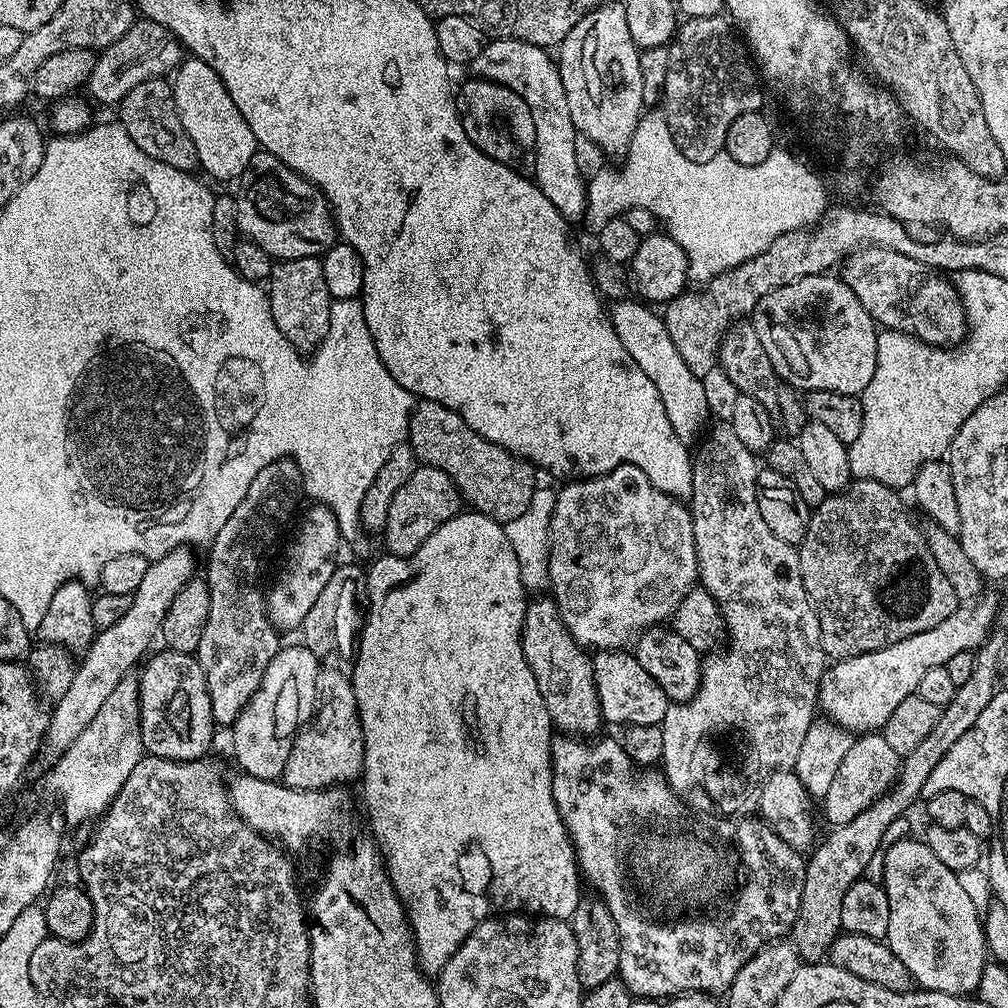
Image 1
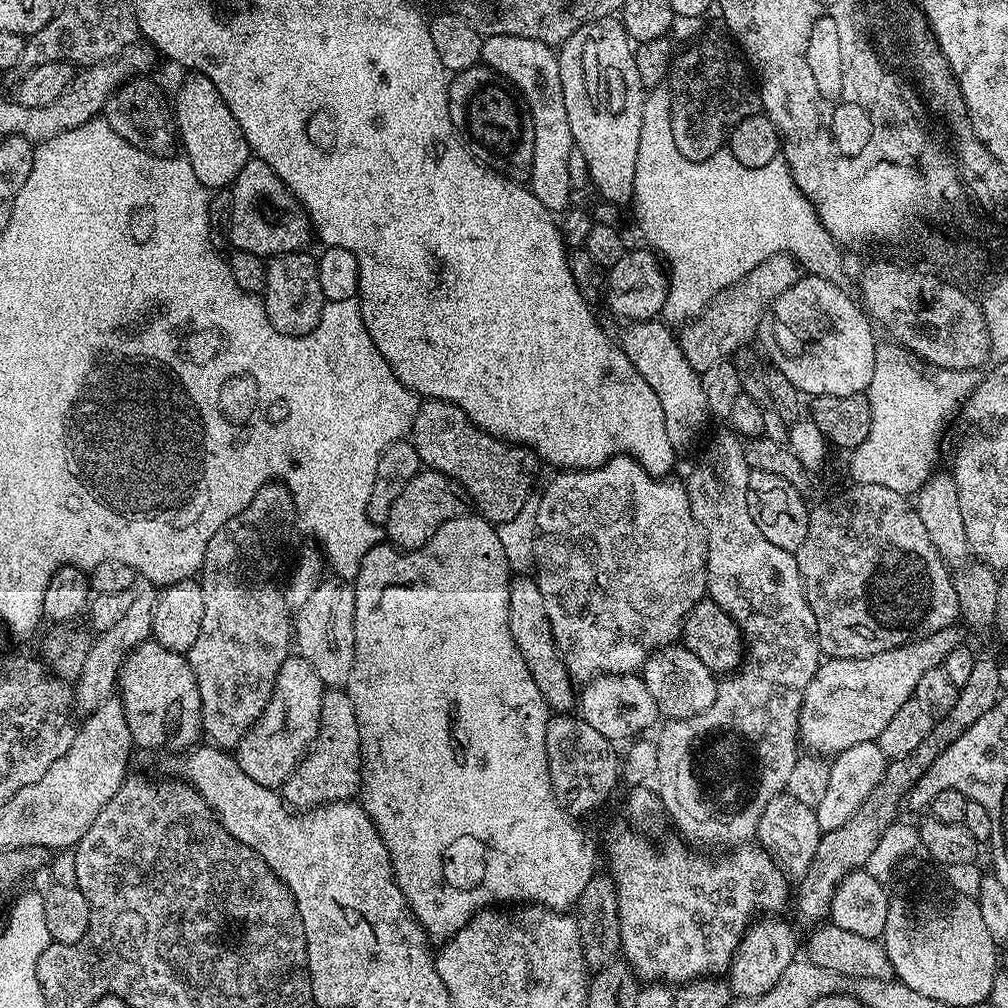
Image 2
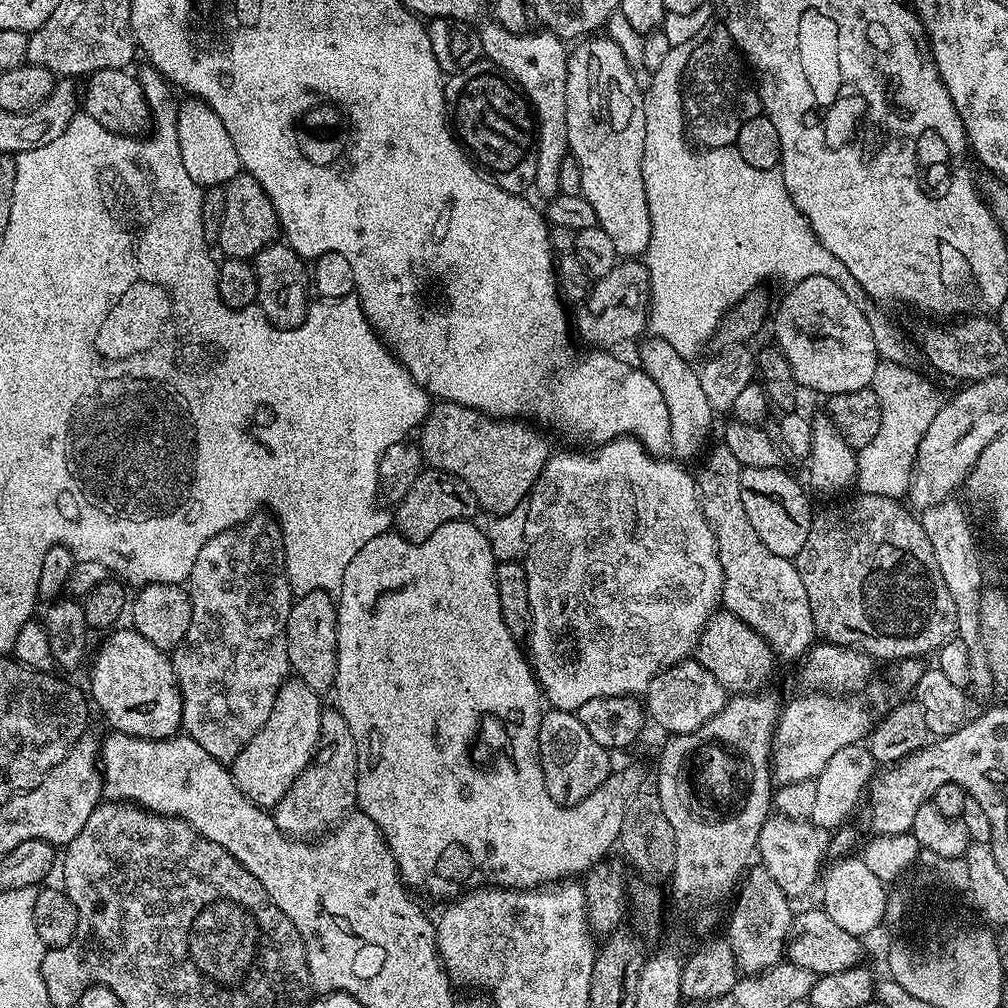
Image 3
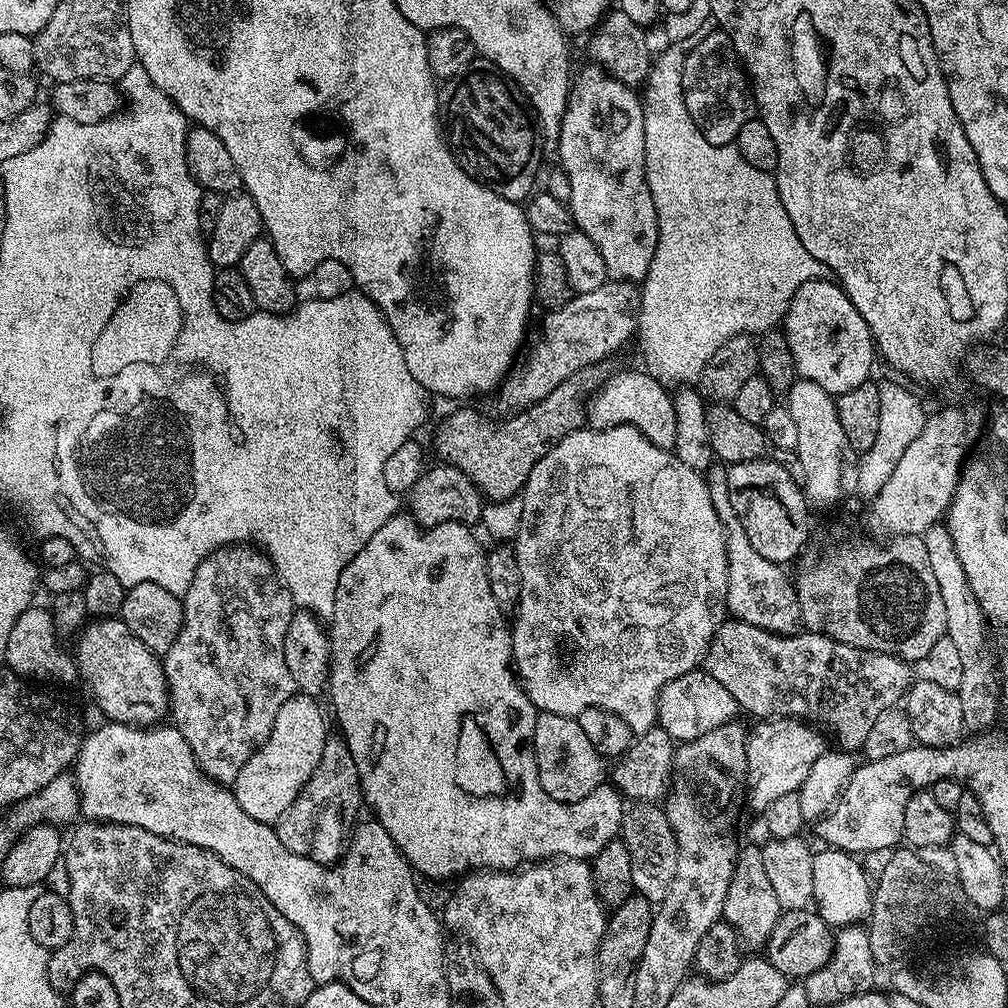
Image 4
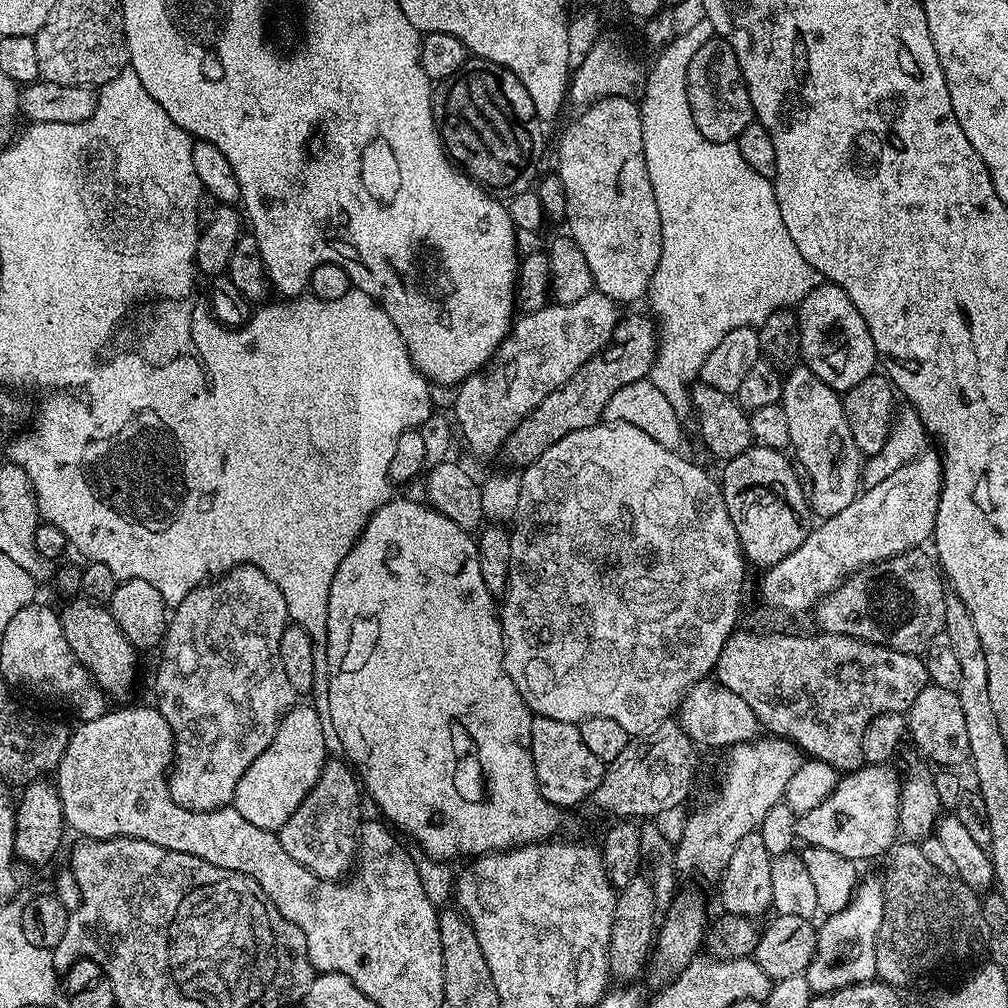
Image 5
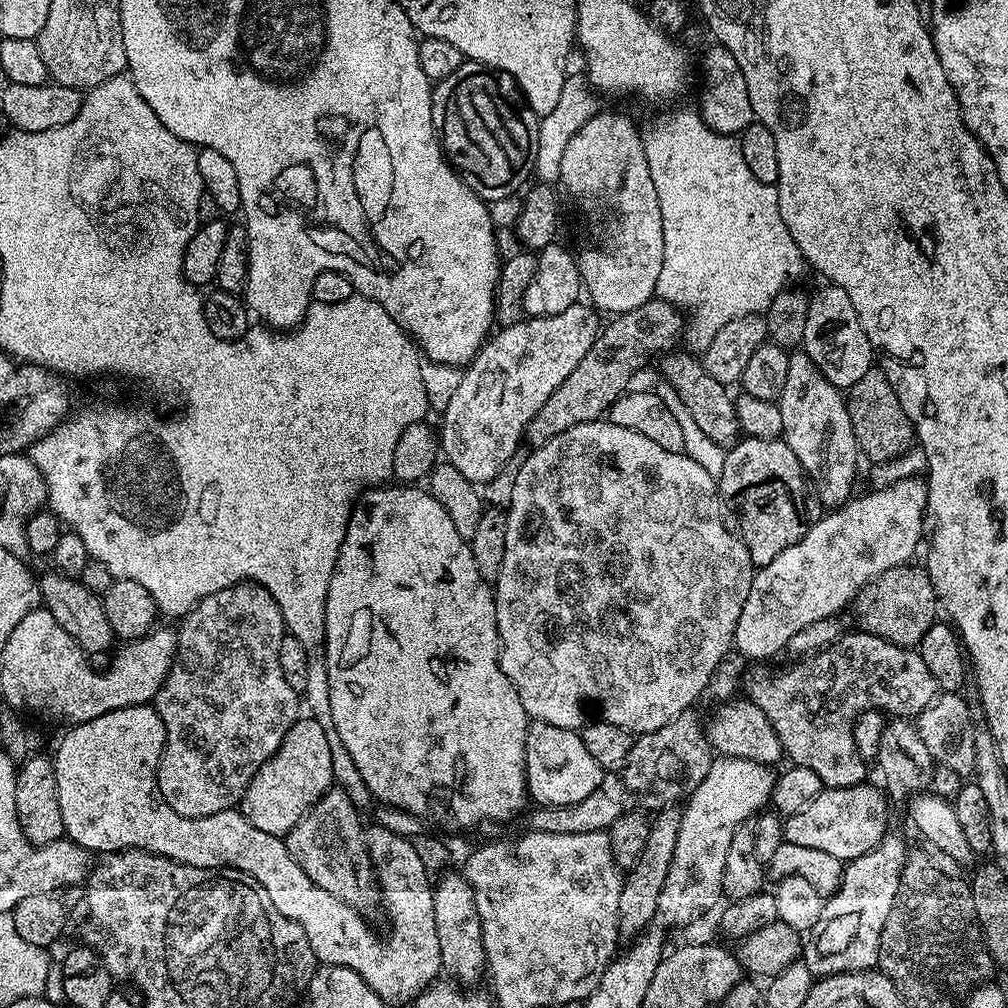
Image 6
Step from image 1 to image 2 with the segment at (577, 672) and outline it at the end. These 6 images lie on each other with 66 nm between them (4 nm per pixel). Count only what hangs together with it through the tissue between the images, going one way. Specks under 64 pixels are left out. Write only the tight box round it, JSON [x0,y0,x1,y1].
[510,574,578,714]

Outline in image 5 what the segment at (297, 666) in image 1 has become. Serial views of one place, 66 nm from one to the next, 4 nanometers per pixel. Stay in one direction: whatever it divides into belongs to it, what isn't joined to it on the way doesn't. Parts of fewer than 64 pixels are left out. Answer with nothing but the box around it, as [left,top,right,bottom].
[231,702,330,833]

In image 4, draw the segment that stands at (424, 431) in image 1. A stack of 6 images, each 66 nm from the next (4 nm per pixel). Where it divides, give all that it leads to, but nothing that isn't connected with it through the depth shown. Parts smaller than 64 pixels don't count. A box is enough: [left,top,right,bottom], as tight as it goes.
[436,362,608,501]

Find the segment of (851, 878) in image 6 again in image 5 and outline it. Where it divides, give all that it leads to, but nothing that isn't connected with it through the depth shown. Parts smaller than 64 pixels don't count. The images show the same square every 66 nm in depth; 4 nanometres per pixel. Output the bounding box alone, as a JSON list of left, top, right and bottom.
[802,879,884,994]

